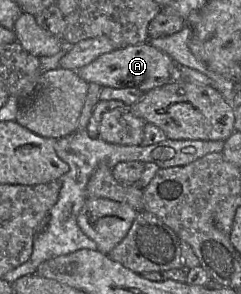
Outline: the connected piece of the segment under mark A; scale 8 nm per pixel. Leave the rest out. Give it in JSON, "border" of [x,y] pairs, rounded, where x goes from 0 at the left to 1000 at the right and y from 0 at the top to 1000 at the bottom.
{"border":[[[602,143],[485,163],[456,180],[427,184],[315,245],[365,286],[398,282],[423,296],[473,303],[573,303],[606,316],[710,276],[705,245],[718,214],[722,207],[701,187],[631,156],[618,143]]]}

